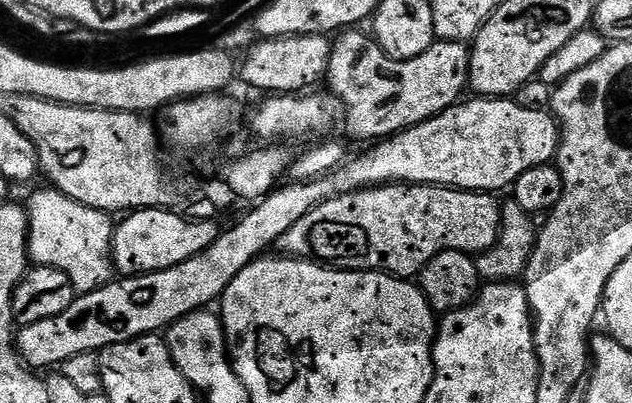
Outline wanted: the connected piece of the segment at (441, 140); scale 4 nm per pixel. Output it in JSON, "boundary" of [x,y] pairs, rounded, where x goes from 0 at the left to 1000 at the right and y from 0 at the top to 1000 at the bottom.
{"boundary":[[[813,246],[748,248],[733,248],[658,315],[609,342],[581,367],[585,370],[581,380],[573,380],[568,390],[555,387],[546,409],[527,419],[506,444],[453,454],[435,467],[413,491],[397,516],[403,519],[386,531],[359,578],[358,571],[347,576],[339,605],[331,608],[316,633],[252,677],[199,682],[191,692],[176,695],[174,705],[161,707],[152,722],[119,734],[108,772],[95,772],[95,782],[82,782],[82,792],[63,792],[63,801],[33,809],[25,826],[25,864],[36,906],[54,921],[79,916],[84,906],[85,913],[97,911],[119,881],[155,876],[172,856],[248,829],[267,816],[285,789],[337,759],[332,754],[337,747],[340,754],[350,739],[361,702],[367,702],[367,692],[373,692],[373,682],[380,682],[386,663],[407,648],[422,623],[432,620],[441,593],[462,563],[468,563],[468,553],[475,553],[475,543],[481,543],[487,524],[494,524],[506,504],[524,499],[527,489],[601,459],[707,459],[710,469],[742,469],[745,479],[782,484],[790,476],[786,469],[805,471],[816,442],[829,434],[829,424],[850,409],[869,409],[881,392],[886,313],[862,268],[837,270],[832,261],[818,261],[818,248]]]}

